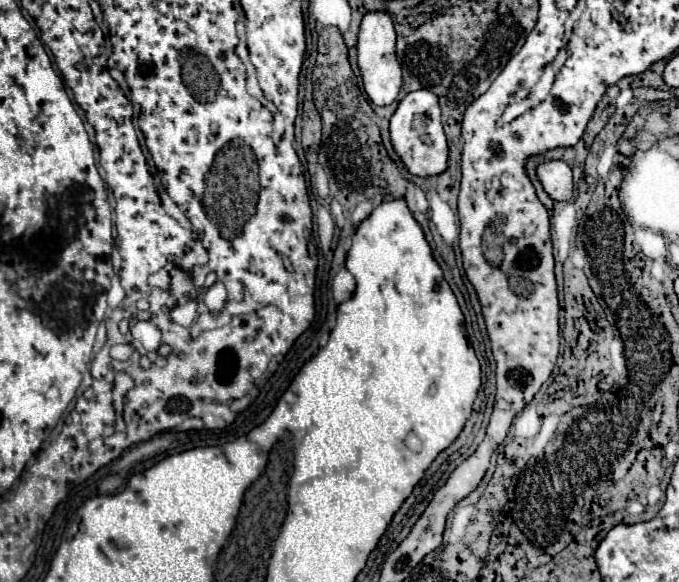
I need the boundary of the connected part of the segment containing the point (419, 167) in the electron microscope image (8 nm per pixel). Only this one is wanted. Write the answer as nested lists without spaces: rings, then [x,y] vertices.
[[[414,91],[400,101],[390,119],[390,139],[396,155],[402,159],[408,173],[416,177],[440,175],[448,167],[448,143],[442,131],[441,109],[438,97],[432,91]]]

